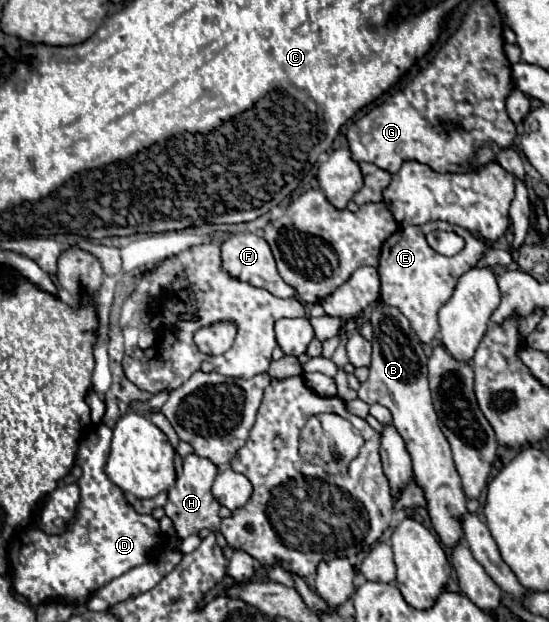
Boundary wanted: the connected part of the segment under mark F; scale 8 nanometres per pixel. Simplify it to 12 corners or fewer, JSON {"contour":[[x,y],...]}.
{"contour":[[230,234],[222,268],[278,298],[292,298],[264,238]]}

